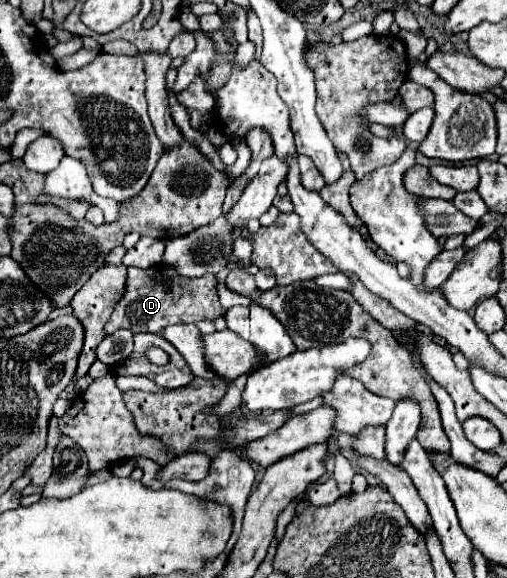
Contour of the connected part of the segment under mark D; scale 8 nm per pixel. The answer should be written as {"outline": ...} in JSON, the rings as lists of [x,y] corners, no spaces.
{"outline":[[[135,266],[127,270],[127,292],[123,294],[123,300],[115,306],[113,316],[105,324],[107,334],[113,334],[119,328],[131,330],[135,334],[137,332],[161,334],[171,324],[189,324],[189,322],[199,322],[203,318],[215,320],[225,314],[215,290],[215,282],[217,282],[215,278],[179,276],[179,272],[173,266],[159,266],[161,274],[153,272],[154,268],[143,270]]]}

